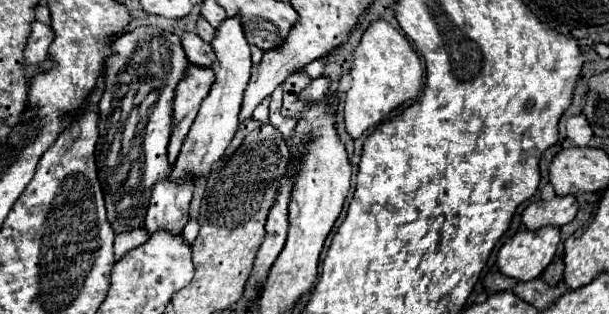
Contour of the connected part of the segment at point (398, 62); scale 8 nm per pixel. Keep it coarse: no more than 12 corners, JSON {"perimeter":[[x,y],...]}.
{"perimeter":[[385,20],[353,52],[343,114],[357,140],[419,96],[423,68]]}

